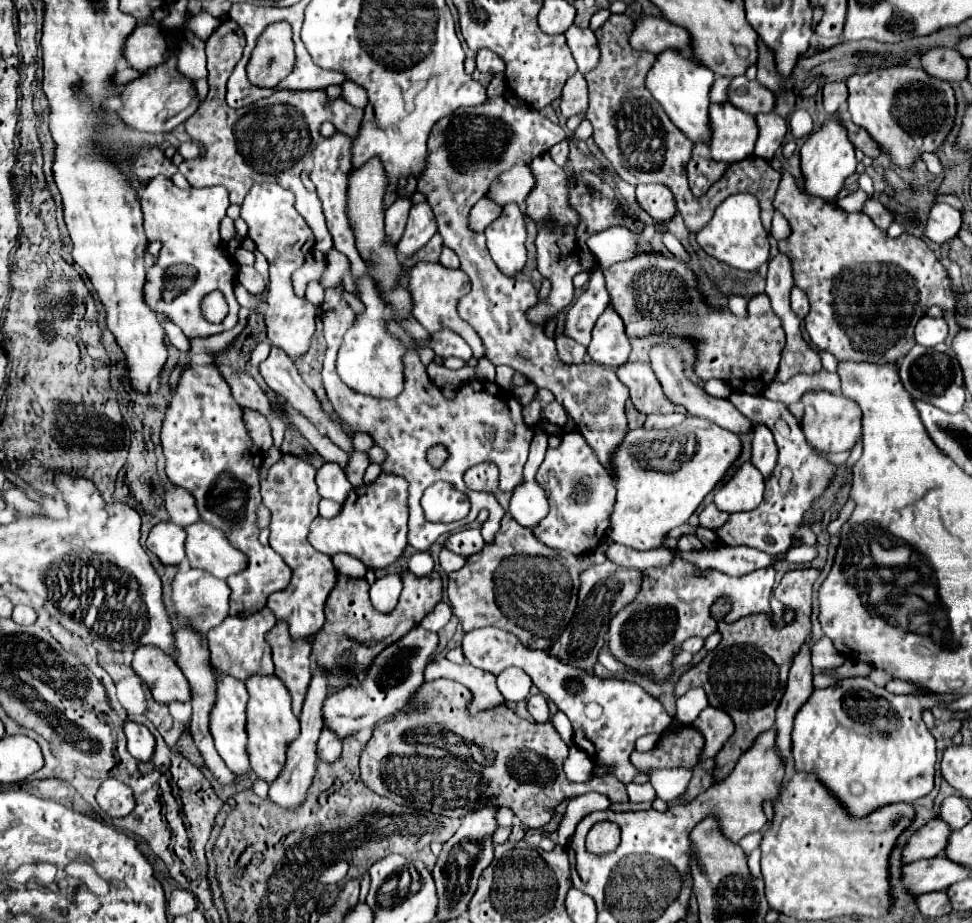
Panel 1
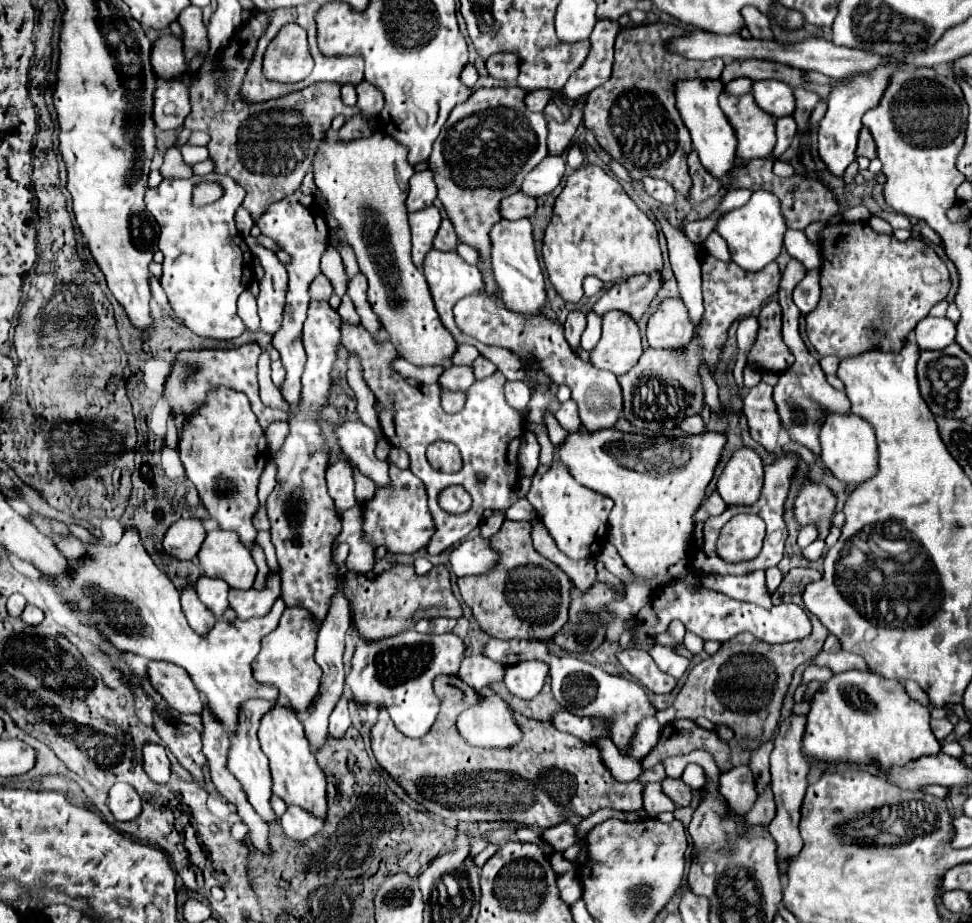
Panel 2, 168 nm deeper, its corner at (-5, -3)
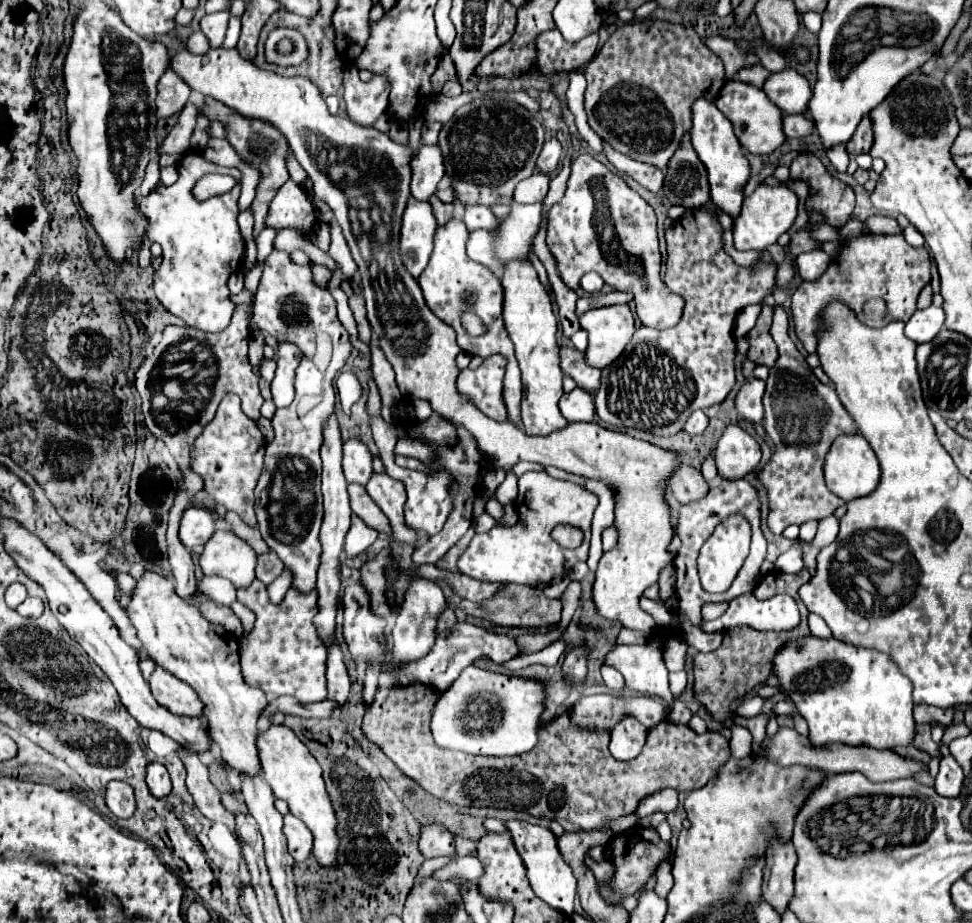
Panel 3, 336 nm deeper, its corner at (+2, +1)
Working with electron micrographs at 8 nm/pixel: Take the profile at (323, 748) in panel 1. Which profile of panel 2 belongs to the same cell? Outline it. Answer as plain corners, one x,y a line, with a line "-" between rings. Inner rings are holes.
343,694
341,700
337,702
335,710
331,712
331,718
329,718
329,720
331,720
331,722
329,722
329,736
341,738
341,736
347,732
347,728
351,726
351,718
349,718
347,706
349,706
349,698

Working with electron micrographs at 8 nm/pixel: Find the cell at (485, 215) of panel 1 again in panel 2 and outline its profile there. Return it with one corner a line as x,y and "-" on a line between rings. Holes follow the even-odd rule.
517,192
513,196
507,196
501,202
501,214
507,220
519,220
519,218
529,218
537,210
537,198

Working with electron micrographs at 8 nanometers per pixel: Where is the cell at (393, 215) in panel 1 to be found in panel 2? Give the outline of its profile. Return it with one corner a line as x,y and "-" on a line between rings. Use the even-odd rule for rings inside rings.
433,170
415,172
411,178
411,190
407,198
407,210
417,212
421,208
427,208
437,198
437,184
433,180

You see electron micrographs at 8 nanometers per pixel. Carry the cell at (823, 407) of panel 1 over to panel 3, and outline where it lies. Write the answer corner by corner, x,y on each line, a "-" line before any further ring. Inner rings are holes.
860,432
840,434
840,436
836,436
836,440
832,442
830,450
826,452
824,476
826,476
828,488
830,488
836,496
840,496
840,498
844,498
844,500
848,502
848,500
854,500
854,498
858,498
858,496
870,494
870,492
878,486
878,480
880,480
878,458
876,458
874,450
870,448
868,440
866,440

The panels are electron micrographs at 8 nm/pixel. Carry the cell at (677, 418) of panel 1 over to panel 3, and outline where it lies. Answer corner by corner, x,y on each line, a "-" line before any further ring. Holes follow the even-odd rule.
696,410
692,412
690,418
686,420
684,430
686,430
688,434
702,434
702,432
706,430
706,426
708,426
708,416
706,416
702,410

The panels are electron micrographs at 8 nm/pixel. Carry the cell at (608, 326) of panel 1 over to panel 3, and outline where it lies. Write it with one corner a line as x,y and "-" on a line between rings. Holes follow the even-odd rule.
628,306
594,308
580,318
580,326
588,332
584,360
592,368
600,370
612,364
626,350
636,330

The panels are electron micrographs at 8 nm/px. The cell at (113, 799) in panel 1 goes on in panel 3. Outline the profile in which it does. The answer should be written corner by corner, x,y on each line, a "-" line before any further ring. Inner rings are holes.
112,780
106,786
106,806
118,818
130,818
134,814
134,790
126,782

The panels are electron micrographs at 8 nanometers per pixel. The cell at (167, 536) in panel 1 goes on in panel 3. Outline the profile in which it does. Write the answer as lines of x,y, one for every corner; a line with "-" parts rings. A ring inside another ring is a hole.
190,506
180,522
180,542
188,548
194,550
196,546
204,546
208,536
214,534
214,516
200,506

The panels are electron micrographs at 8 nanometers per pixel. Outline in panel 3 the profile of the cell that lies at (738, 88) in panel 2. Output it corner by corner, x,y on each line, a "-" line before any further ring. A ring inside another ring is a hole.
752,66
752,68
740,70
736,78
738,78
740,82
746,82
746,84
752,84
752,86
762,88
762,84
764,84
764,80
766,80
768,74
770,74
770,72
768,72
766,68
762,68
762,66

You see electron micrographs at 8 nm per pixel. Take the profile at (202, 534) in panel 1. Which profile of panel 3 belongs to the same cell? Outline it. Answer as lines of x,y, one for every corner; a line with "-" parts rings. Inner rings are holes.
216,530
204,544
200,568
204,576
228,578
236,588
244,588
254,580
256,552
234,532

